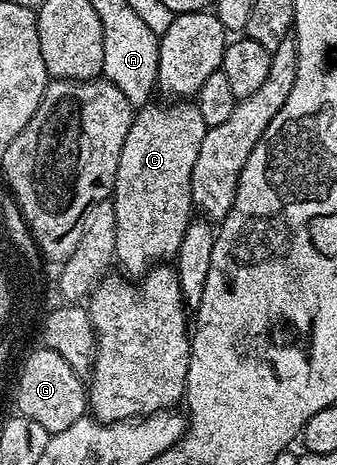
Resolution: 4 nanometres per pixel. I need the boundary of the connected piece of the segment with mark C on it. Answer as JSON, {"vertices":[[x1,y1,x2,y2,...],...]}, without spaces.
{"vertices":[[148,103,140,106,131,123,131,131,127,131,127,139,123,139,123,151,119,151,119,167,115,171,111,194,115,211,115,261,118,266,121,264,120,272,129,279,140,279,150,269,176,258,179,243,183,241,183,231,195,213,191,171,195,167,195,158,199,156,199,146,203,143,207,126,196,104,169,104,173,105]]}

